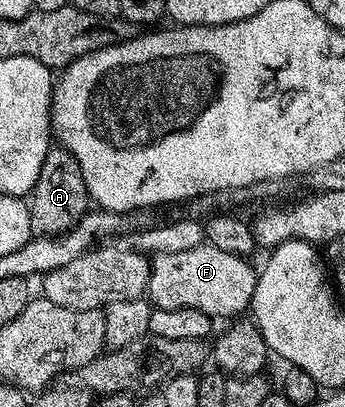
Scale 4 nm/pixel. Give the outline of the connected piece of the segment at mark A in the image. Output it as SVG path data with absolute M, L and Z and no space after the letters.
M54 145L43 160L43 168L39 172L39 180L33 193L28 195L29 223L34 235L42 238L56 238L65 234L91 209L91 196L87 192L87 184L83 180L83 172L79 168L79 160L71 156L64 146Z

